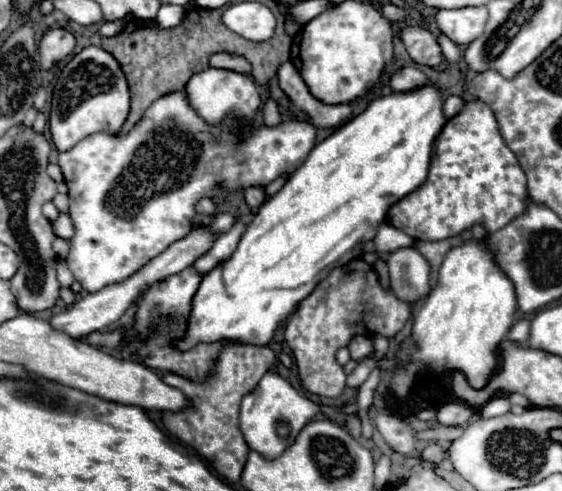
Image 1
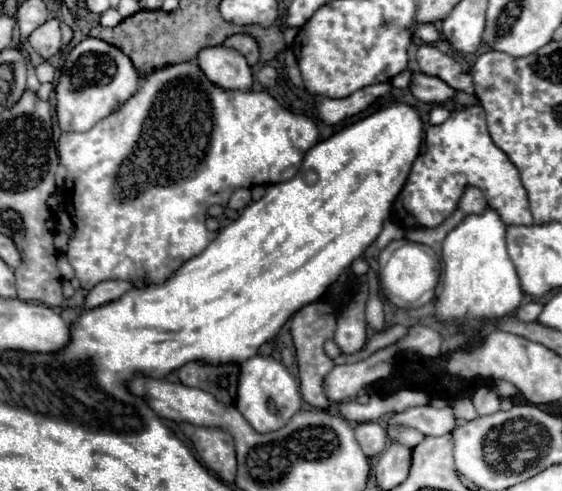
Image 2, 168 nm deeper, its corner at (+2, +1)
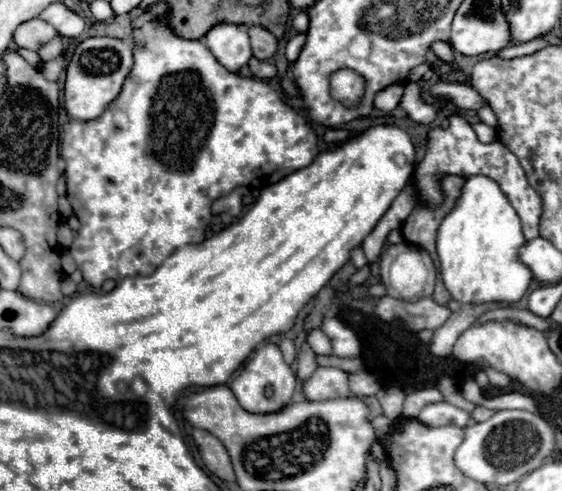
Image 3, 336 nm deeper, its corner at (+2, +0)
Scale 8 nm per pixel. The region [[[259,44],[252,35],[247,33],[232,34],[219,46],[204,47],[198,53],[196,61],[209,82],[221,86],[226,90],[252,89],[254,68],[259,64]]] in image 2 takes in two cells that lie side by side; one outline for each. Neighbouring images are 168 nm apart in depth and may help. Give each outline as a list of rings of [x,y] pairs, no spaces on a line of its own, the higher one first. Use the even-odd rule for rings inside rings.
[[[247,33],[232,34],[223,41],[226,46],[237,50],[237,53],[243,54],[252,68],[256,68],[259,64],[259,44],[252,35]]]
[[[224,43],[219,46],[204,47],[198,53],[200,66],[209,82],[226,90],[252,89],[254,68],[250,67],[246,57],[237,53]]]

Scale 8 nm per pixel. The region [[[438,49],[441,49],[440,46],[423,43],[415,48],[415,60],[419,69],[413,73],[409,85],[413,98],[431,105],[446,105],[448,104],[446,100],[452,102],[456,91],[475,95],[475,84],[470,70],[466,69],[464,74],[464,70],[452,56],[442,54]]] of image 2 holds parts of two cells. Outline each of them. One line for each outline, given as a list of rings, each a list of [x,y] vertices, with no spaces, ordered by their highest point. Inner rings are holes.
[[[423,43],[415,48],[414,54],[419,72],[440,78],[454,90],[475,95],[475,84],[470,70],[466,69],[464,74],[464,70],[452,56],[442,54],[438,49],[441,49],[440,46]]]
[[[419,70],[415,71],[411,77],[409,90],[414,96],[413,98],[423,103],[431,105],[446,105],[452,102],[456,91],[446,84],[446,82],[436,78],[436,76],[428,76]]]

